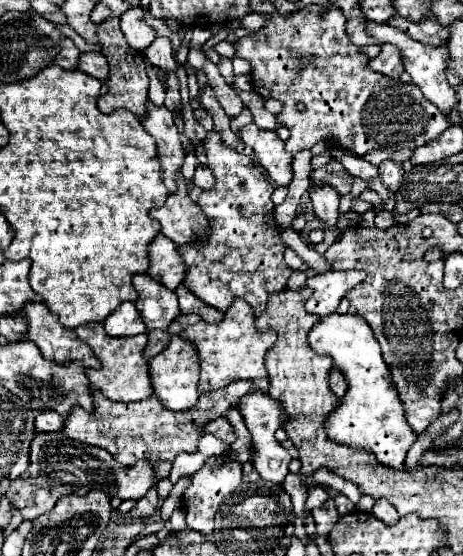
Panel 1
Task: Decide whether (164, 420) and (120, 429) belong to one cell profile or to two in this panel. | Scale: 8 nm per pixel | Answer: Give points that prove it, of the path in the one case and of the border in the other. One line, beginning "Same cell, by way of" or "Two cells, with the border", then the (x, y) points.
Same cell, by way of (142, 419)

